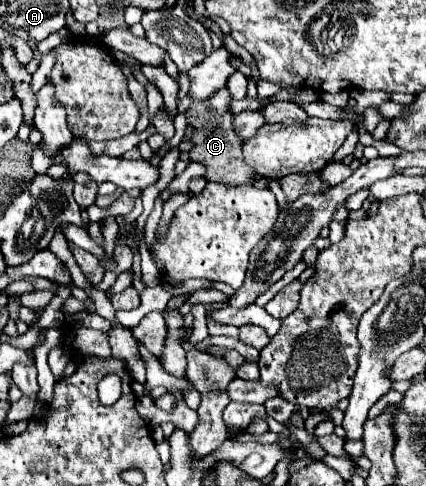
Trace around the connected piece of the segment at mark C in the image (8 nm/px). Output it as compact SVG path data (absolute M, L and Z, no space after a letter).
M227 88L219 90L211 100L189 106L189 110L185 112L187 124L193 128L193 134L187 138L187 142L191 144L189 158L191 158L191 162L199 162L205 166L203 178L207 182L243 186L243 184L251 184L251 182L259 180L259 174L255 172L255 168L251 168L243 160L243 154L241 154L243 138L239 138L233 128L233 112L229 112L229 108L231 108L231 96L229 96Z

